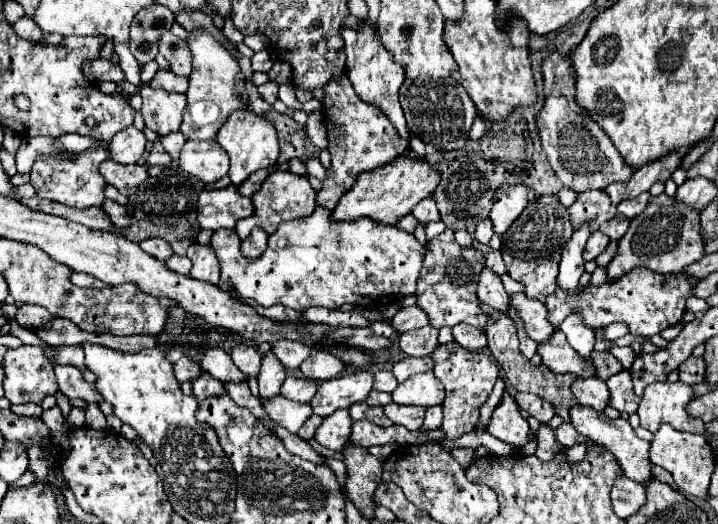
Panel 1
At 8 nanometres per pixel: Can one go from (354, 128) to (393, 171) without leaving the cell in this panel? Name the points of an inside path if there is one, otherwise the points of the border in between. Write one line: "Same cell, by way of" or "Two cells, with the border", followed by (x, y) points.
Two cells, with the border (342, 196), (346, 193), (346, 190), (351, 189), (355, 185), (356, 178), (361, 173), (378, 169), (380, 166), (397, 158), (398, 154), (403, 153)

